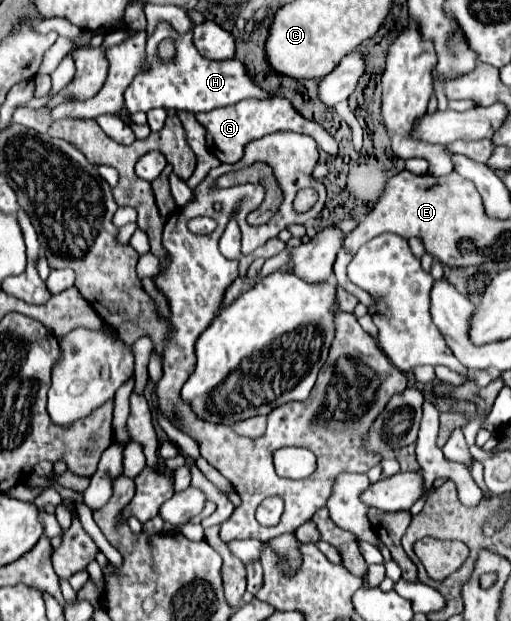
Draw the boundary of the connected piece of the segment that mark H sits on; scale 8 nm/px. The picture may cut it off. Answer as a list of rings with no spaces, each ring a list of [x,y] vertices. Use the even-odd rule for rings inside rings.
[[[159,23],[155,33],[147,39],[147,61],[151,69],[147,73],[141,73],[133,79],[133,83],[125,89],[125,105],[131,113],[147,113],[155,107],[165,109],[185,109],[191,113],[203,113],[211,111],[215,107],[227,107],[235,105],[243,99],[255,97],[255,99],[271,99],[273,95],[263,91],[253,77],[249,75],[247,67],[237,59],[227,61],[211,61],[197,53],[197,49],[191,43],[191,33],[179,35],[173,31],[169,23]],[[161,39],[173,39],[177,47],[177,55],[173,63],[159,63],[157,61],[157,45]]]

